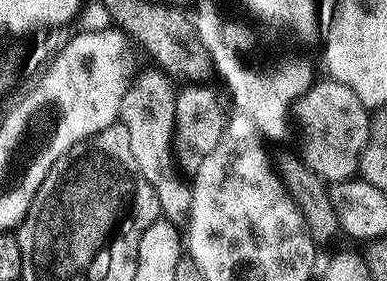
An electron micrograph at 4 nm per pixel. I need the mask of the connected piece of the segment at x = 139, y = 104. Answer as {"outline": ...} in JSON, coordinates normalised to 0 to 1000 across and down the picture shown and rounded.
{"outline":[[[385,235],[377,256],[359,260],[346,285],[341,274],[339,295],[326,310],[313,345],[307,434],[328,448],[328,480],[339,488],[339,552],[349,559],[359,605],[370,605],[370,633],[390,648],[401,705],[411,705],[416,769],[432,783],[468,790],[486,772],[499,673],[483,651],[481,630],[452,605],[447,452],[457,335],[460,317],[450,288],[426,256]]]}

